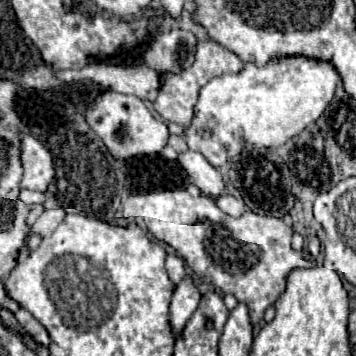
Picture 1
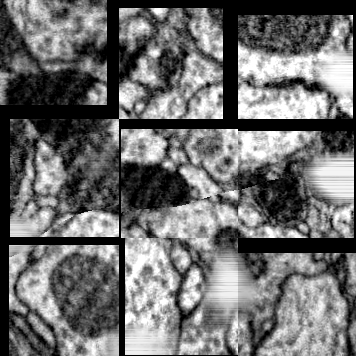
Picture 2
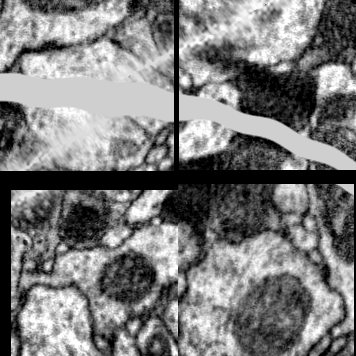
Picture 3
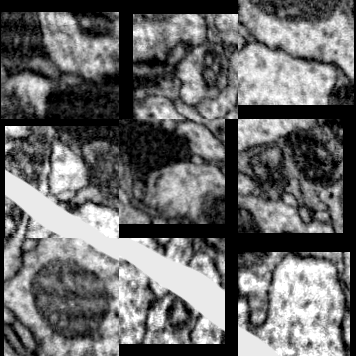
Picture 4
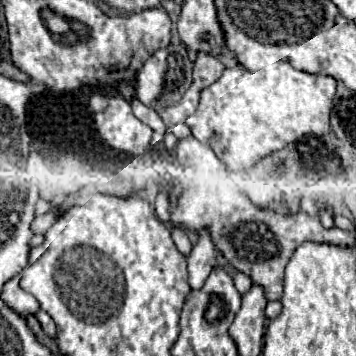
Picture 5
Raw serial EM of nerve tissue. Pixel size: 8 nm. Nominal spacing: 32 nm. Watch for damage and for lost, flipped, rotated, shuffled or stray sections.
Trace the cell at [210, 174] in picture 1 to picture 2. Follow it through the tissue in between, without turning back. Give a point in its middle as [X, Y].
[199, 185]

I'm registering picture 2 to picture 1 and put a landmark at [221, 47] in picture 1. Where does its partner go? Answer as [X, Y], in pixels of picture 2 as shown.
[206, 59]

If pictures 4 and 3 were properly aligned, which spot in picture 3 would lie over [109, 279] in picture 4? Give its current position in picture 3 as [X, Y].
[232, 301]

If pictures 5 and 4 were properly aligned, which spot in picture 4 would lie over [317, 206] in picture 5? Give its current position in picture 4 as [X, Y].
[295, 199]

